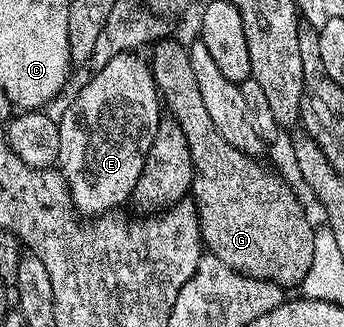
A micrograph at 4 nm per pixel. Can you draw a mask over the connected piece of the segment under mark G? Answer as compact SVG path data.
M163 40L149 55L151 73L155 79L155 87L159 89L170 115L185 130L185 142L189 142L189 154L193 158L193 183L190 191L193 203L199 209L199 229L208 253L225 262L225 265L242 275L257 279L267 279L277 283L284 290L298 289L305 274L313 263L314 236L316 229L311 228L311 220L303 209L295 192L275 172L270 172L262 163L262 159L241 154L237 146L229 146L221 134L217 134L217 126L213 126L209 114L205 110L205 102L201 102L201 90L197 90L197 78L193 78L193 66L189 66L189 54L184 45L175 40Z

